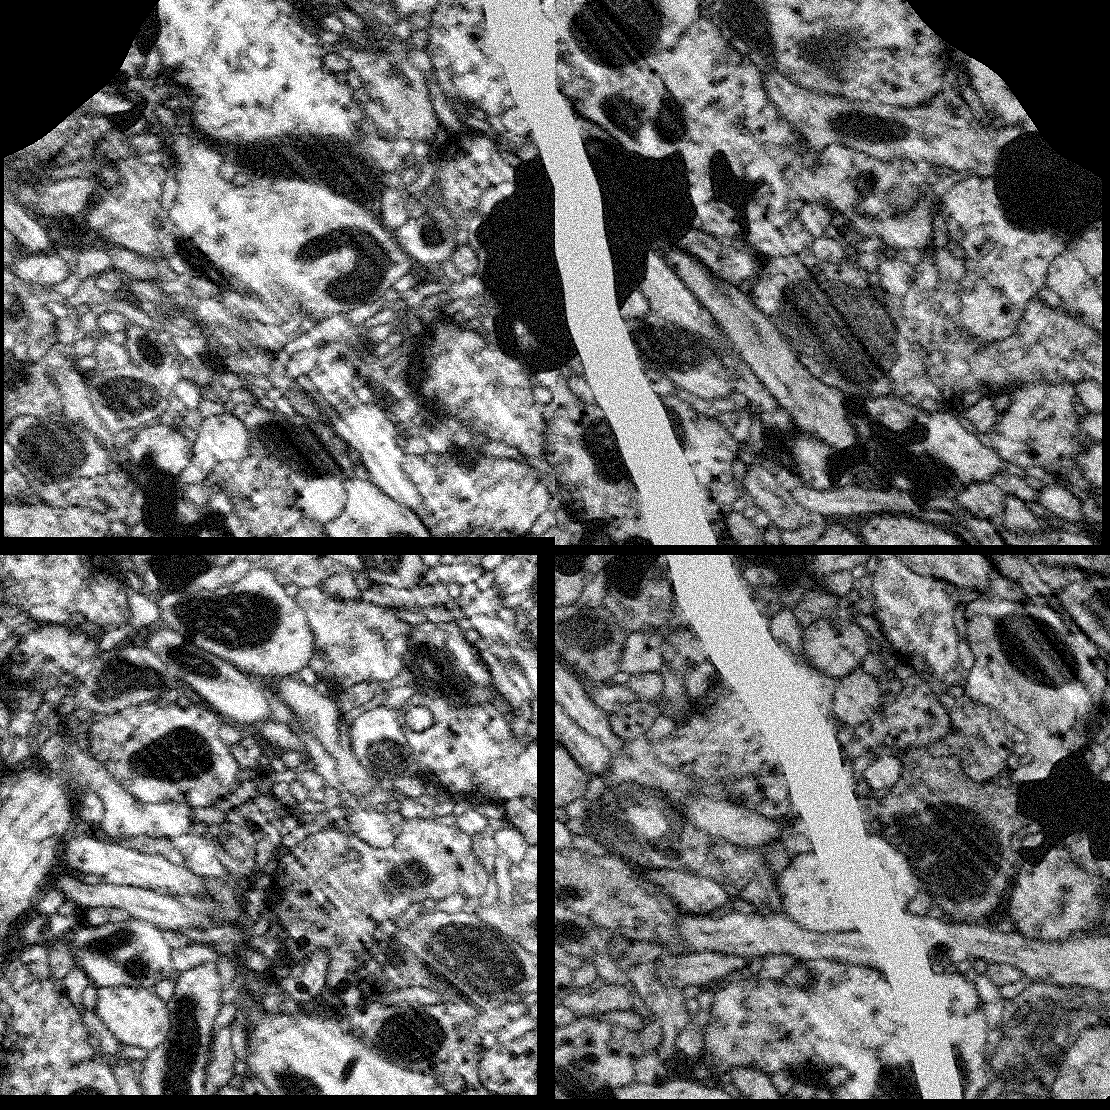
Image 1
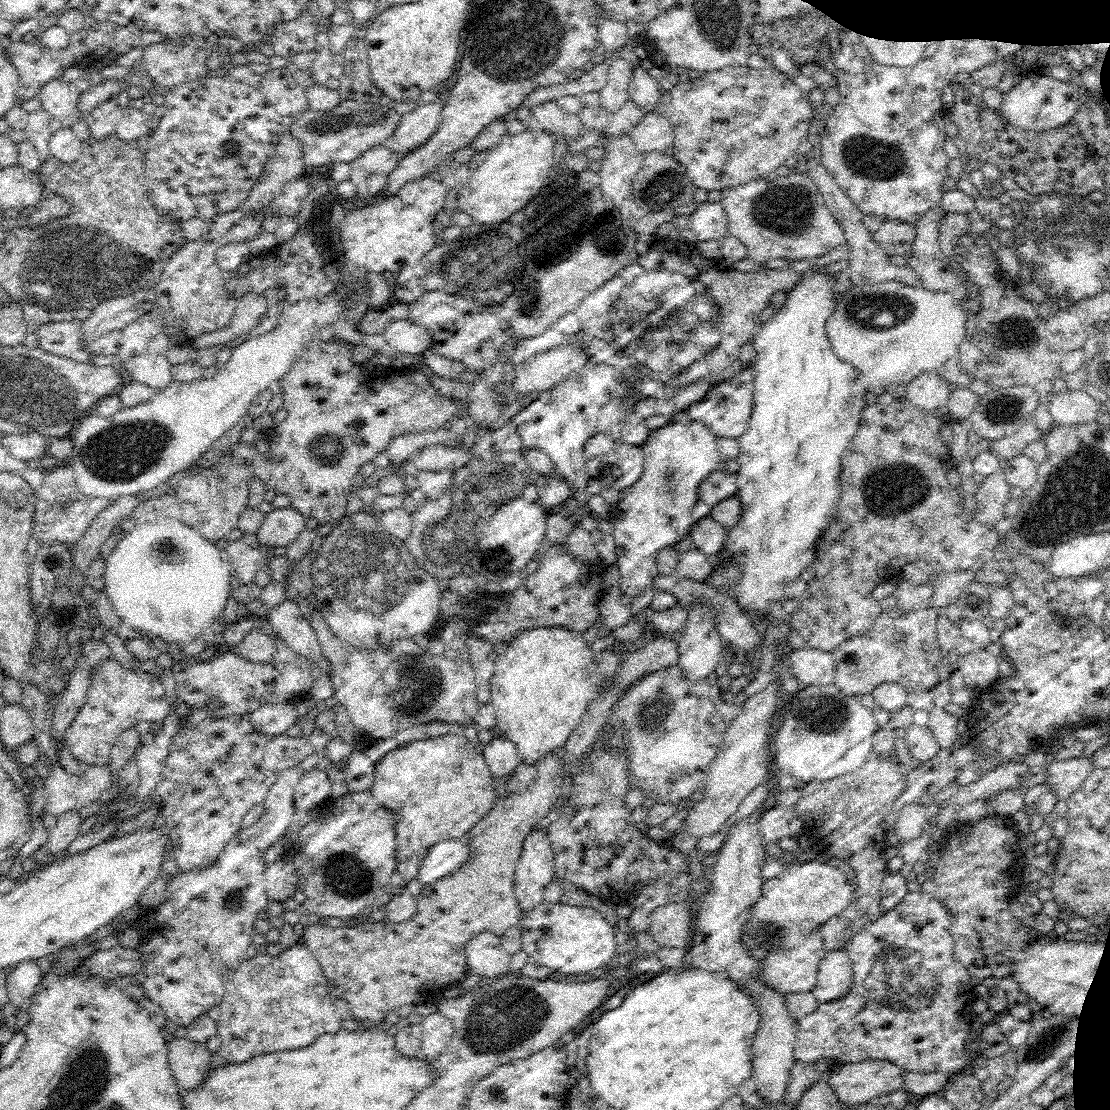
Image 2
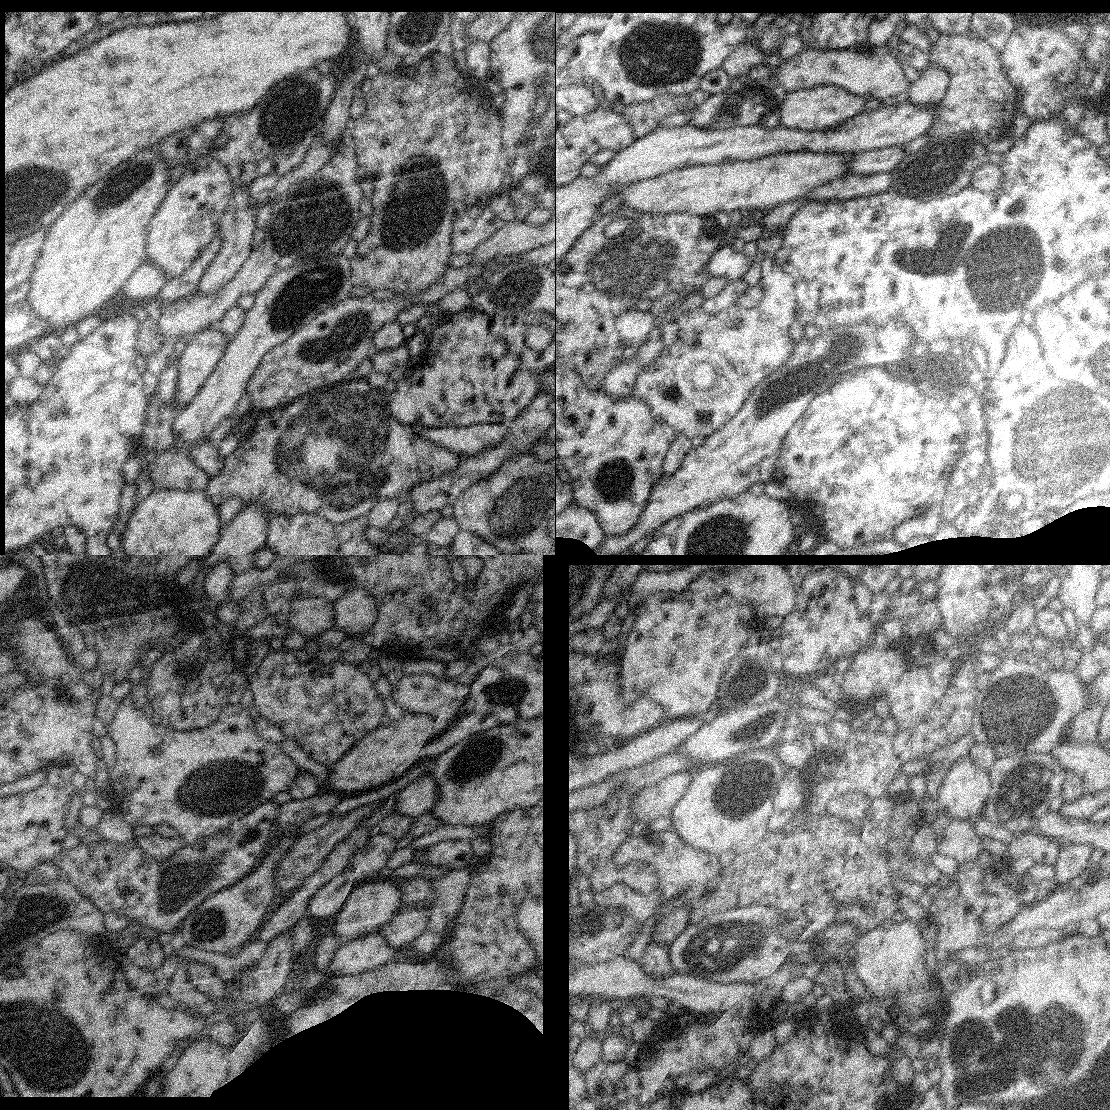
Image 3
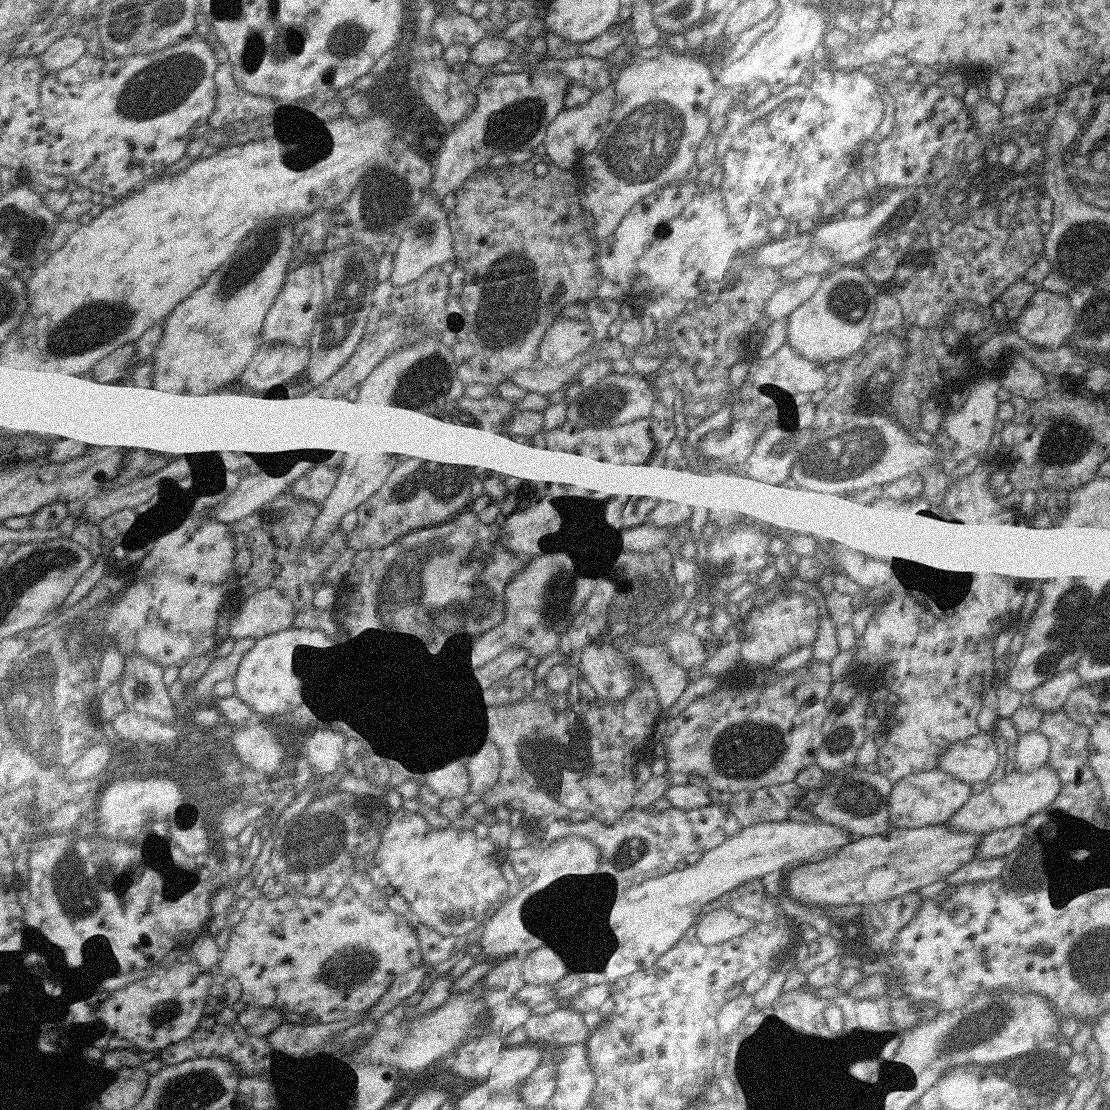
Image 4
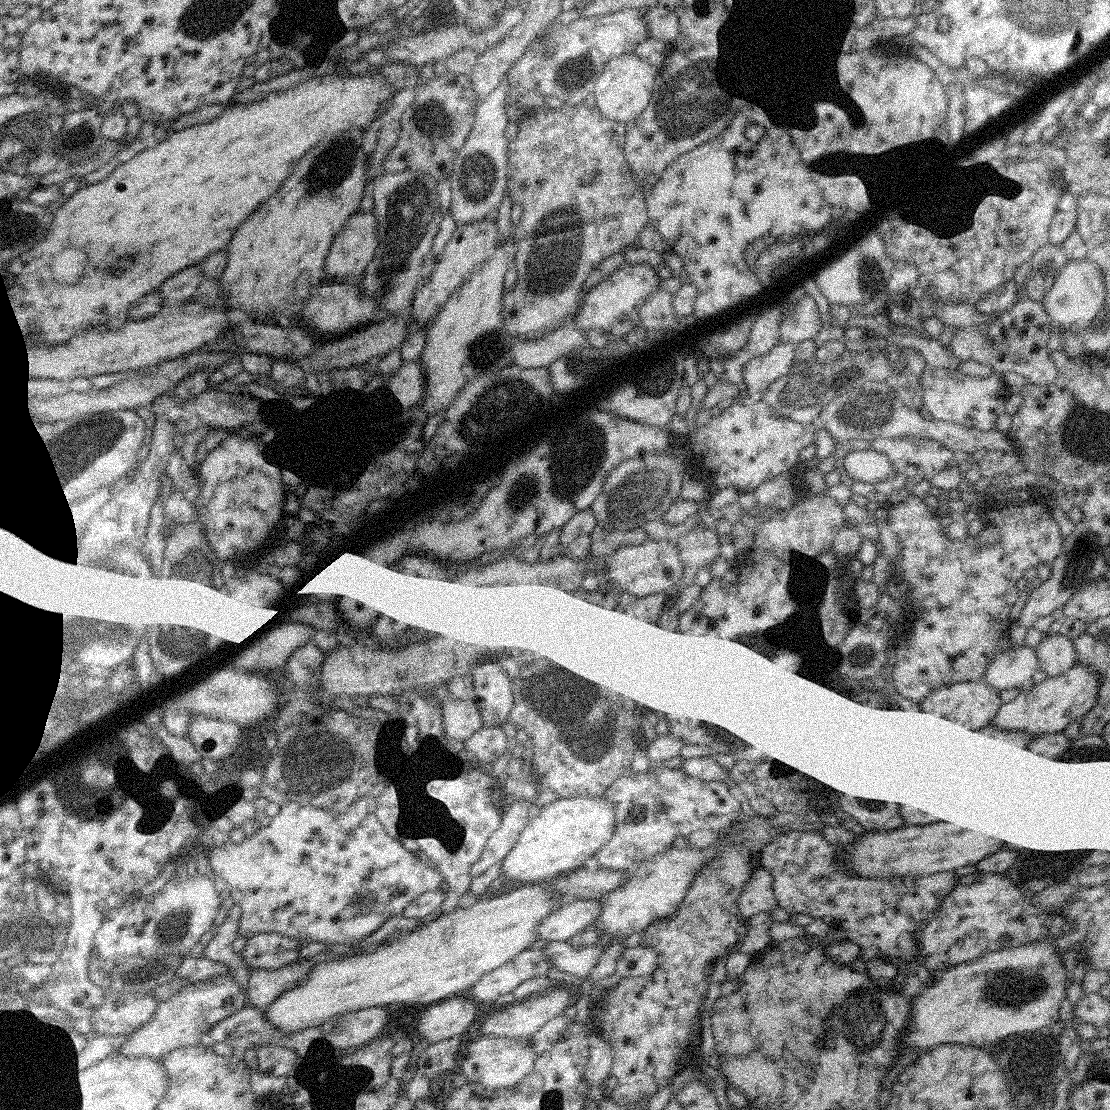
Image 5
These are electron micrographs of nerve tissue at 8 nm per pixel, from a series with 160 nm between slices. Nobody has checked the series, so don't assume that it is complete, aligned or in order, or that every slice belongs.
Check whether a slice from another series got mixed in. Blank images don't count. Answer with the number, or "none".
2

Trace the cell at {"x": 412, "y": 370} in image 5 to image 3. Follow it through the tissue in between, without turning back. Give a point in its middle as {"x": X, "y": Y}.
{"x": 202, "y": 355}

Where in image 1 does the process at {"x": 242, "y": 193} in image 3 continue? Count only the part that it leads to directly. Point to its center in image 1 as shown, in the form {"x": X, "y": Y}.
{"x": 614, "y": 996}

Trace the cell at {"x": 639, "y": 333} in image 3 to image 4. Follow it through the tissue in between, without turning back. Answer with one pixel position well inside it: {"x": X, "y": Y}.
{"x": 733, "y": 1013}

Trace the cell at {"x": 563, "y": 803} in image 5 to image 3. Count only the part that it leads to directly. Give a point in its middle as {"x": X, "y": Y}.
{"x": 390, "y": 753}

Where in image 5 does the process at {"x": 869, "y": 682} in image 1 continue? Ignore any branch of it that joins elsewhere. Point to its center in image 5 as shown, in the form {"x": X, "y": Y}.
{"x": 461, "y": 718}

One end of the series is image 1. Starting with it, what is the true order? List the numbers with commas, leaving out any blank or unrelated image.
1, 3, 4, 5

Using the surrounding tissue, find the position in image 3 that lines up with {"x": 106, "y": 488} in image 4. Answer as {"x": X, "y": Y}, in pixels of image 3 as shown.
{"x": 13, "y": 323}

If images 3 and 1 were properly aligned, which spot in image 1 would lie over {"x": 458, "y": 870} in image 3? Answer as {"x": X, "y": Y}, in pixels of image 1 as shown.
{"x": 999, "y": 407}

